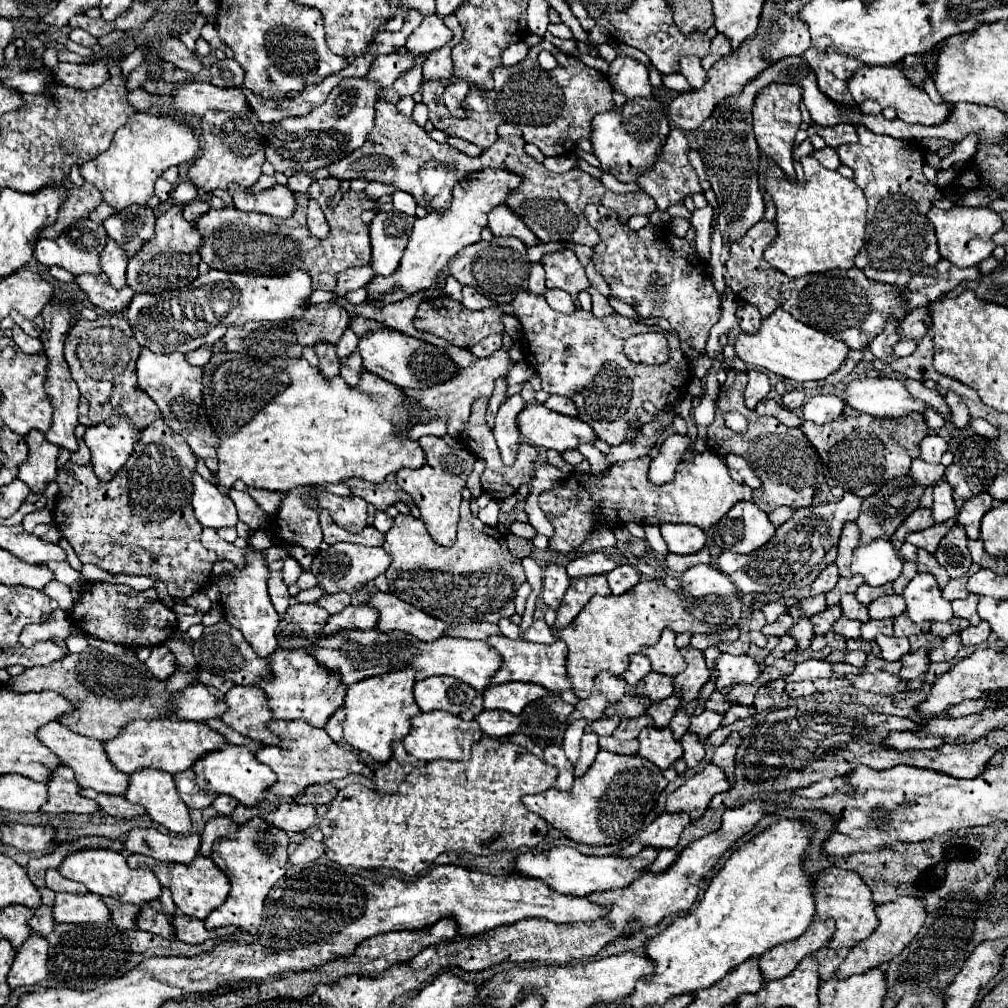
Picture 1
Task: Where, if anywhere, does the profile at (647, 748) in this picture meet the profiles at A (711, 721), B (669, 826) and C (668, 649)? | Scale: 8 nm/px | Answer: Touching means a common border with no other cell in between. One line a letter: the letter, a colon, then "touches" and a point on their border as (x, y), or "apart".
A: apart
B: apart
C: apart

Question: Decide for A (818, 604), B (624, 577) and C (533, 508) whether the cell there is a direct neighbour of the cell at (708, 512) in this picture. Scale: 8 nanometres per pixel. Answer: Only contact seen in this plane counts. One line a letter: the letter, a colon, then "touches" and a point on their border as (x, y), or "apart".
A: apart
B: apart
C: touches (546, 517)

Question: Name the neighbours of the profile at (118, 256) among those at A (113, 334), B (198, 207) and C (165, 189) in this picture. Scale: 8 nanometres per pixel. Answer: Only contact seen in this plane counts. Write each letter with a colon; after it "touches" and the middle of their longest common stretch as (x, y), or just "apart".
A: apart
B: apart
C: apart

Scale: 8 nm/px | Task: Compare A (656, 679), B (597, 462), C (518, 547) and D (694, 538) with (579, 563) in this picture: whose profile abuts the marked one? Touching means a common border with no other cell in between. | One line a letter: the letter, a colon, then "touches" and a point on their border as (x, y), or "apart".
A: apart
B: apart
C: apart
D: apart

